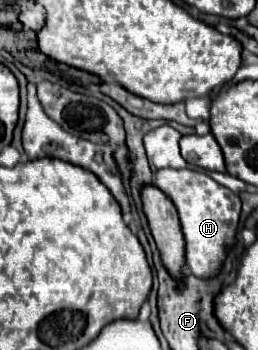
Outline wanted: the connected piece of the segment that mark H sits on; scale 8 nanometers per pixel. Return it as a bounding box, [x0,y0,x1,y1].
[154,169,240,279]

